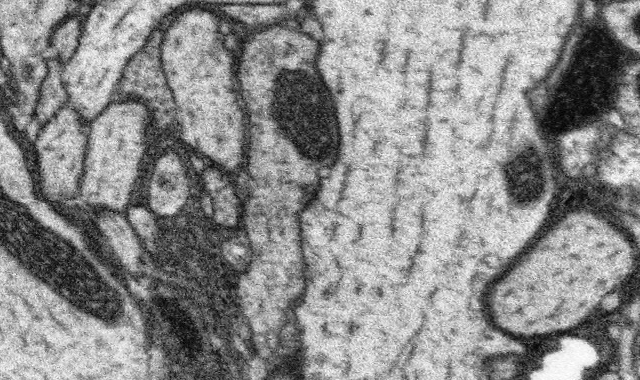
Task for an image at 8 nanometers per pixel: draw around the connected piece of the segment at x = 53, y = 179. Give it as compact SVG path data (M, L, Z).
M70 105L63 106L51 121L41 129L34 144L36 150L37 179L39 191L51 203L63 203L65 199L79 197L79 177L83 175L87 146L87 123Z

